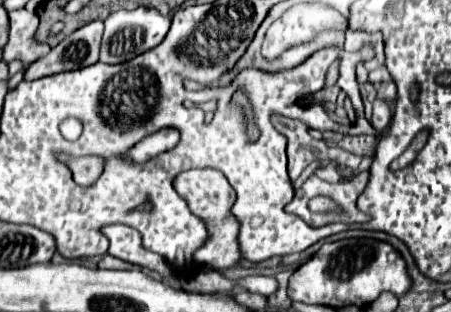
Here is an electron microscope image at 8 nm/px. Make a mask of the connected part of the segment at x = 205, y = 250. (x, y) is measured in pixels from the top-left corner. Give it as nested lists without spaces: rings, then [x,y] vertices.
[[[190,169],[190,171],[180,173],[174,179],[174,189],[188,203],[190,211],[206,223],[208,233],[210,233],[210,239],[194,253],[194,261],[208,269],[234,267],[240,261],[240,249],[238,249],[238,239],[236,239],[240,223],[230,212],[236,200],[236,193],[228,179],[216,169]]]

